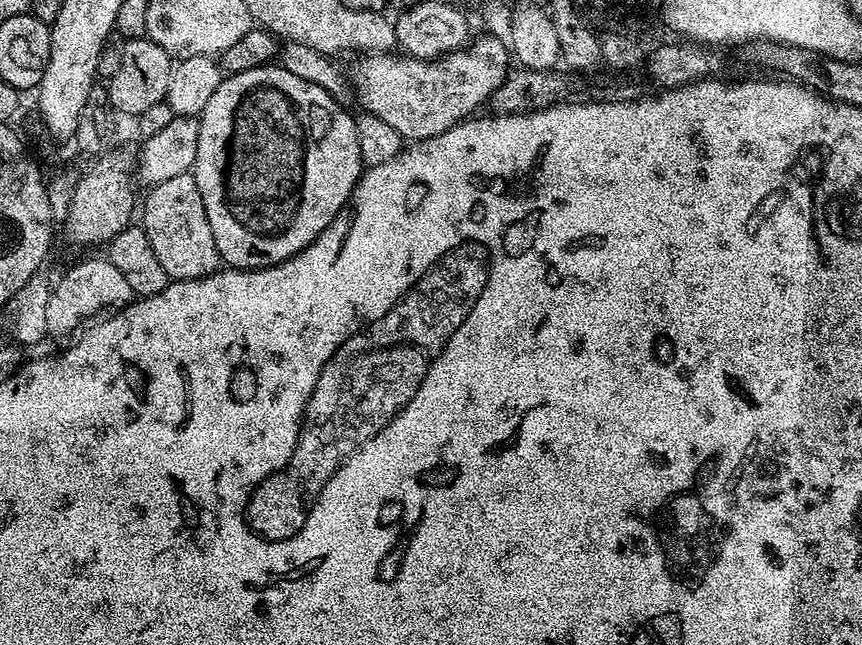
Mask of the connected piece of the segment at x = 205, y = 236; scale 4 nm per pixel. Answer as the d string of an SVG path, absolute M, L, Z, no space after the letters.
M192 173L166 178L166 182L151 185L150 191L152 193L142 200L142 227L169 281L193 280L217 271L222 261L218 246L214 246L214 234L210 230L210 218L206 218L206 206L202 206L202 194L198 194L198 182L194 182Z

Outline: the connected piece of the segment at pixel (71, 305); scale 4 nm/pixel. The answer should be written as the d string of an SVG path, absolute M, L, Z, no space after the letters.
M84 260L81 264L74 265L57 284L51 285L46 302L48 336L68 336L83 320L91 321L109 310L119 310L125 304L131 304L133 299L134 294L126 283L126 278L122 278L122 273L109 260Z

